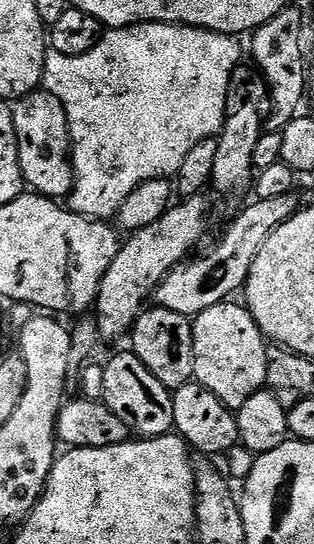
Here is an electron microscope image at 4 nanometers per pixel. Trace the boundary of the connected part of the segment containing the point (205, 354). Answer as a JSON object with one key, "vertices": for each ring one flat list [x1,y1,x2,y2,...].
{"vertices":[[225,302,202,310,192,320,192,345,194,354,194,380,218,402,227,408,239,410,246,406,254,394,266,388,266,358,270,347,269,341,260,333,260,327,254,322,243,303]]}

